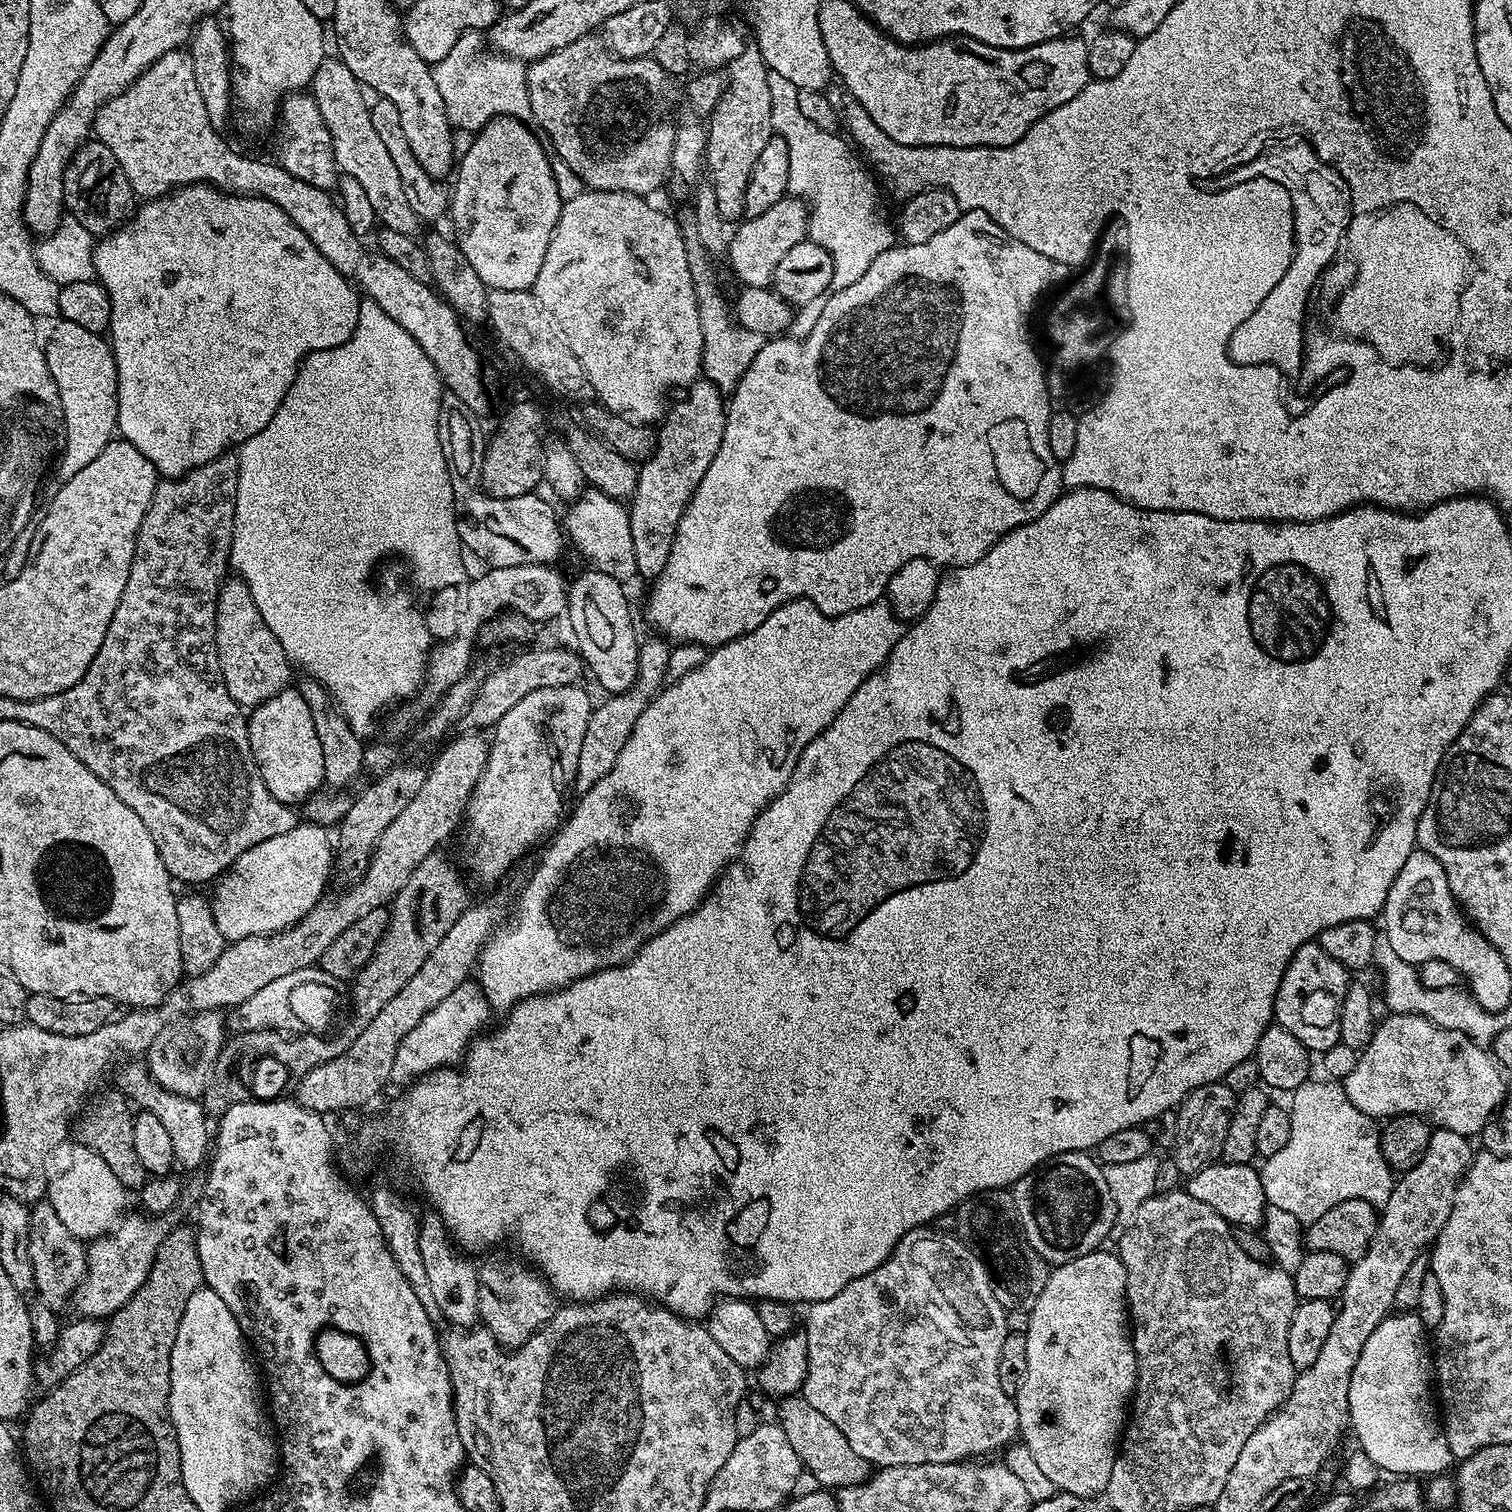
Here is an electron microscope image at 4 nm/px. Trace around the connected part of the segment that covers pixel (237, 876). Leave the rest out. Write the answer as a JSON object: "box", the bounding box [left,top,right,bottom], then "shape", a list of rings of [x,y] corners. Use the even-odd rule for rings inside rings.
{"box":[210,822,334,942],"shape":[[[297,822],[290,830],[286,830],[286,834],[278,834],[278,838],[266,838],[266,842],[258,842],[254,846],[250,846],[250,850],[246,850],[230,865],[228,871],[215,881],[214,887],[216,889],[210,892],[214,922],[218,926],[218,930],[222,930],[225,941],[231,942],[242,938],[250,938],[251,936],[273,936],[276,932],[284,932],[290,926],[297,924],[303,916],[310,914],[312,907],[325,895],[326,889],[324,887],[328,884],[328,875],[334,872],[334,840],[331,835],[328,837],[328,832],[329,829],[323,824]]]}

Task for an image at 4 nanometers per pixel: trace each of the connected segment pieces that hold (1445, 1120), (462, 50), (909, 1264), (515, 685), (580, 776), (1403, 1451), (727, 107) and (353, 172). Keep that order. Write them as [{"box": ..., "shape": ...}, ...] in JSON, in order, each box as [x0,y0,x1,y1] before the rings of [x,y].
[{"box":[1342,1013,1506,1138],"shape":[[[1398,1013],[1386,1016],[1385,1020],[1383,1017],[1377,1023],[1375,1034],[1370,1038],[1368,1045],[1359,1053],[1354,1070],[1350,1071],[1349,1076],[1342,1080],[1346,1098],[1350,1098],[1350,1102],[1354,1102],[1354,1106],[1358,1106],[1358,1110],[1362,1110],[1362,1114],[1373,1118],[1381,1118],[1380,1116],[1384,1116],[1383,1118],[1391,1118],[1393,1116],[1423,1116],[1431,1121],[1436,1128],[1454,1130],[1454,1134],[1462,1134],[1463,1136],[1472,1138],[1483,1132],[1488,1121],[1497,1115],[1498,1109],[1506,1100],[1506,1097],[1504,1097],[1503,1076],[1505,1073],[1502,1071],[1501,1065],[1496,1063],[1493,1053],[1487,1047],[1479,1046],[1466,1034],[1460,1033],[1458,1030],[1444,1029],[1442,1026],[1428,1020],[1427,1017],[1418,1015],[1418,1013]]]},{"box":[432,32,532,134],"shape":[[[465,32],[445,58],[432,64],[434,82],[438,82],[442,102],[446,102],[448,120],[453,129],[460,131],[461,128],[467,134],[479,132],[496,116],[515,116],[527,121],[532,115],[525,63],[490,50],[482,54],[478,52],[481,44],[484,44],[481,33]]]},{"box":[802,1226,1020,1468],"shape":[[[933,1226],[910,1230],[896,1243],[894,1250],[886,1258],[886,1262],[882,1262],[882,1266],[870,1270],[870,1274],[866,1274],[862,1278],[854,1278],[854,1282],[850,1282],[850,1286],[846,1286],[846,1290],[834,1294],[834,1298],[807,1305],[806,1312],[808,1312],[808,1317],[806,1317],[805,1320],[803,1317],[802,1331],[808,1343],[808,1373],[806,1374],[806,1382],[802,1389],[802,1398],[806,1402],[810,1402],[810,1406],[814,1406],[814,1410],[818,1410],[826,1418],[830,1418],[830,1422],[834,1422],[834,1426],[838,1426],[838,1430],[842,1430],[843,1437],[846,1438],[846,1442],[850,1442],[850,1446],[854,1449],[854,1454],[858,1454],[858,1458],[866,1458],[868,1464],[879,1466],[880,1468],[910,1466],[911,1464],[954,1464],[967,1461],[969,1458],[987,1457],[984,1456],[987,1452],[996,1452],[999,1448],[1001,1448],[1001,1450],[1005,1449],[1017,1439],[1020,1431],[1020,1423],[1018,1422],[1016,1401],[1013,1397],[1006,1394],[1006,1390],[1002,1390],[1002,1382],[998,1382],[998,1357],[1002,1354],[1002,1342],[1006,1342],[1009,1333],[1008,1327],[1006,1326],[1006,1309],[998,1302],[998,1298],[994,1298],[992,1279],[988,1273],[988,1267],[960,1241],[959,1236],[942,1233]]]},{"box":[458,647,586,733],"shape":[[[529,647],[521,656],[513,658],[509,664],[496,669],[477,687],[476,696],[470,701],[468,709],[460,717],[458,728],[461,733],[495,729],[496,723],[510,710],[510,706],[522,702],[526,694],[534,694],[534,690],[550,690],[554,686],[579,685],[580,675],[585,675],[586,667],[580,653],[568,648],[536,648]]]},{"box":[576,638,672,794],"shape":[[[663,638],[644,640],[638,654],[638,678],[624,693],[609,695],[604,701],[597,703],[590,714],[590,722],[586,722],[586,735],[582,738],[582,751],[578,753],[578,770],[576,771],[577,793],[583,794],[592,787],[610,770],[614,770],[614,762],[618,762],[618,754],[622,754],[622,746],[630,738],[634,724],[642,718],[642,710],[648,705],[661,688],[665,687],[667,663],[670,662],[672,648],[669,641]]]},{"box":[1348,1310,1454,1478],"shape":[[[1400,1310],[1395,1314],[1385,1316],[1382,1323],[1374,1330],[1374,1334],[1370,1334],[1370,1338],[1366,1338],[1366,1346],[1362,1346],[1362,1354],[1358,1354],[1358,1366],[1354,1366],[1350,1378],[1348,1424],[1350,1425],[1350,1432],[1352,1430],[1353,1434],[1356,1435],[1357,1442],[1360,1443],[1357,1444],[1359,1451],[1370,1454],[1370,1458],[1380,1467],[1381,1473],[1395,1474],[1400,1478],[1431,1478],[1447,1473],[1453,1467],[1454,1457],[1450,1446],[1446,1442],[1446,1434],[1442,1427],[1442,1416],[1438,1411],[1437,1401],[1434,1399],[1434,1352],[1430,1347],[1430,1332],[1429,1329],[1425,1328],[1424,1323],[1415,1311]]]},{"box":[706,46,772,221],"shape":[[[748,46],[745,47],[745,50],[741,56],[738,58],[734,58],[732,63],[727,65],[726,75],[728,77],[728,90],[721,96],[718,103],[716,103],[716,108],[712,111],[710,115],[710,121],[707,125],[708,130],[708,146],[706,149],[706,168],[709,168],[712,171],[712,175],[710,175],[710,181],[714,186],[714,191],[717,194],[718,200],[718,210],[721,212],[721,216],[724,220],[732,220],[739,221],[741,217],[744,216],[744,199],[746,198],[746,186],[750,182],[750,174],[754,170],[754,162],[758,162],[758,154],[762,154],[762,149],[766,147],[766,142],[770,142],[770,138],[772,137],[772,119],[770,118],[770,87],[767,82],[767,74],[769,68],[764,64],[763,56],[760,53],[759,49],[756,46]]]},{"box":[310,58,422,237],"shape":[[[325,58],[314,74],[310,95],[318,106],[318,114],[322,114],[322,122],[326,122],[326,130],[330,130],[337,169],[343,175],[354,178],[366,190],[370,206],[374,208],[377,221],[383,227],[415,237],[422,227],[422,221],[414,214],[414,206],[406,202],[402,178],[398,178],[398,169],[394,167],[382,138],[378,138],[374,131],[374,122],[370,122],[372,110],[369,101],[364,101],[365,89],[360,80],[350,74],[350,66],[346,66],[339,58]]]}]

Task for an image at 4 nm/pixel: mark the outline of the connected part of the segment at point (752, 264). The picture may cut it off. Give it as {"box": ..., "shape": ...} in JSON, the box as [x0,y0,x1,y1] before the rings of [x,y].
{"box":[726,198,808,288],"shape":[[[785,198],[762,214],[747,217],[739,225],[733,242],[728,247],[726,259],[732,263],[741,285],[767,288],[771,285],[774,272],[778,270],[778,262],[782,262],[782,254],[786,254],[786,250],[791,250],[798,242],[802,242],[807,234],[808,209],[804,201],[799,198]]]}

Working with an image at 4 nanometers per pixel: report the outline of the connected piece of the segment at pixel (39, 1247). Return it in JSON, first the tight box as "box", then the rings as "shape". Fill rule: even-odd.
{"box":[30,1202,88,1310],"shape":[[[36,1202],[30,1208],[30,1262],[34,1262],[34,1282],[38,1299],[55,1310],[69,1303],[88,1269],[88,1253],[82,1241],[58,1218],[54,1206]]]}

